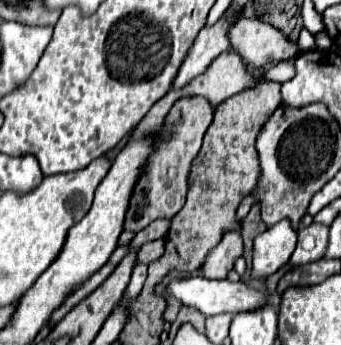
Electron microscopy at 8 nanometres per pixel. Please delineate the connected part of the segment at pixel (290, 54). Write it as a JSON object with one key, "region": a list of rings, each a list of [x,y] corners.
{"region":[[[239,17],[229,29],[229,41],[231,51],[235,51],[245,65],[253,67],[293,59],[299,53],[297,43],[291,43],[279,29],[259,19]]]}

